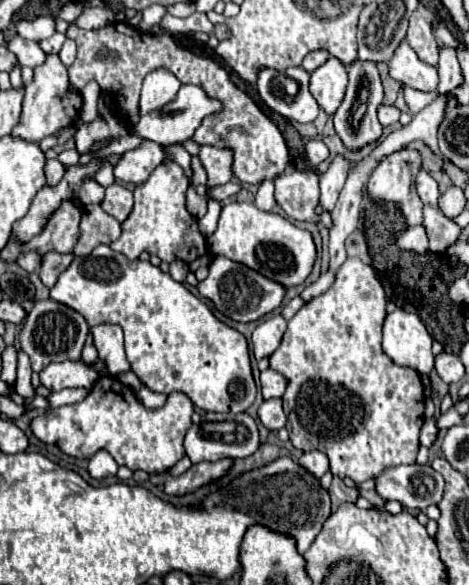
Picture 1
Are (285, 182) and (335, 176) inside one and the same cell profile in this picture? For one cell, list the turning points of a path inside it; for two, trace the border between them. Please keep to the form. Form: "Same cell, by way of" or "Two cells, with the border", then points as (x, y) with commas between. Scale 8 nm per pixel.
Two cells, with the border (319, 175), (320, 204), (317, 208), (317, 212), (331, 212)

